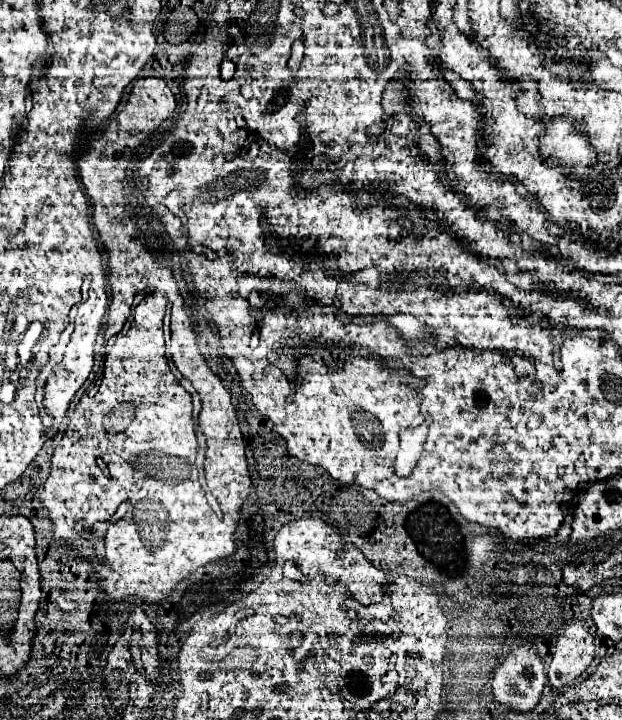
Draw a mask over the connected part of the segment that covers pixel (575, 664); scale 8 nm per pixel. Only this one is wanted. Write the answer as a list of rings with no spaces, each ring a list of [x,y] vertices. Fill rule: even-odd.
[[[572,617],[552,647],[552,661],[548,665],[548,681],[554,689],[570,685],[580,677],[594,657],[594,635],[582,619]]]

